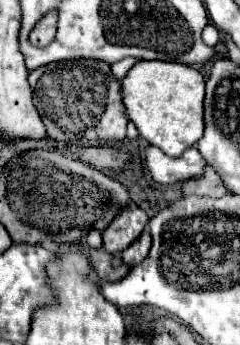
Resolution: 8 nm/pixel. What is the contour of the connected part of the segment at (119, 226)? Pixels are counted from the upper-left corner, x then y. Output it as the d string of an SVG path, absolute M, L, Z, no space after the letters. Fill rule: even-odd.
M129 203L103 231L103 247L109 253L121 253L141 235L147 221L149 221L147 213L135 203Z

